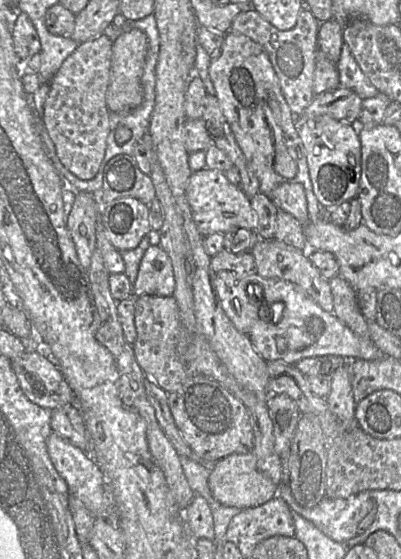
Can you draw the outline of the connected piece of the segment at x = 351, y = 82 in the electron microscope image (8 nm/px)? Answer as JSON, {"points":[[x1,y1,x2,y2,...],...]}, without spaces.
{"points":[[343,43,340,57,336,64,339,75,339,86,356,93,362,100,378,94,353,58,348,46]]}

